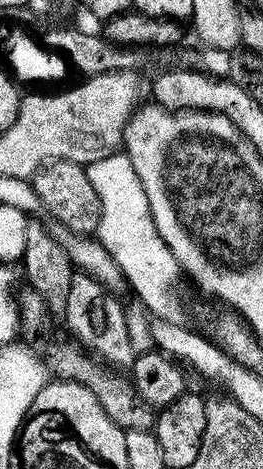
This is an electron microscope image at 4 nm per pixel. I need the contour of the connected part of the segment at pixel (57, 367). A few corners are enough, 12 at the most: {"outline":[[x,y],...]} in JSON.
{"outline":[[16,296],[19,335],[54,380],[78,383],[125,431],[153,431],[132,382],[76,339],[53,335],[47,301]]}

